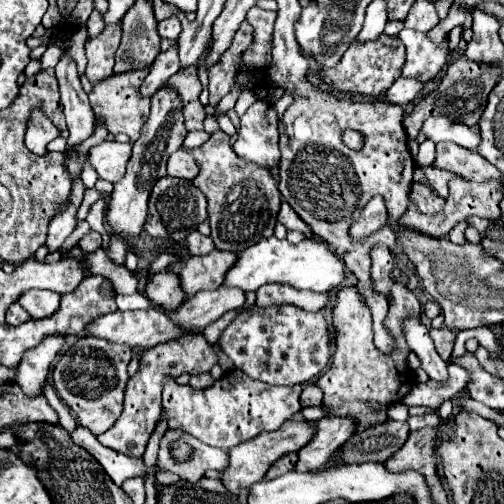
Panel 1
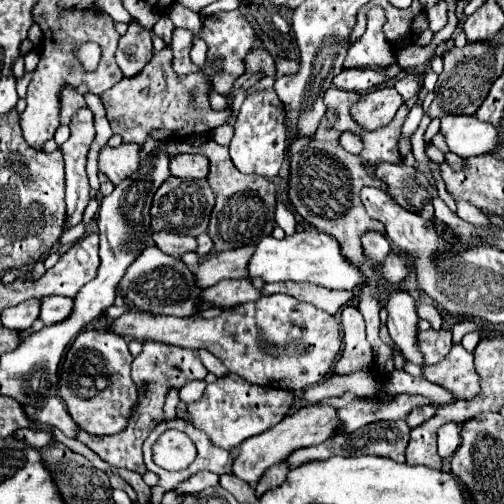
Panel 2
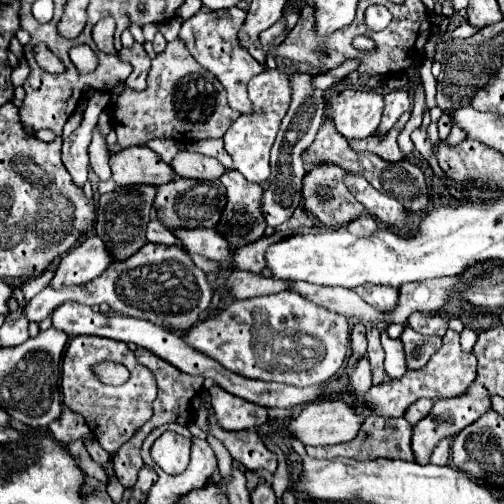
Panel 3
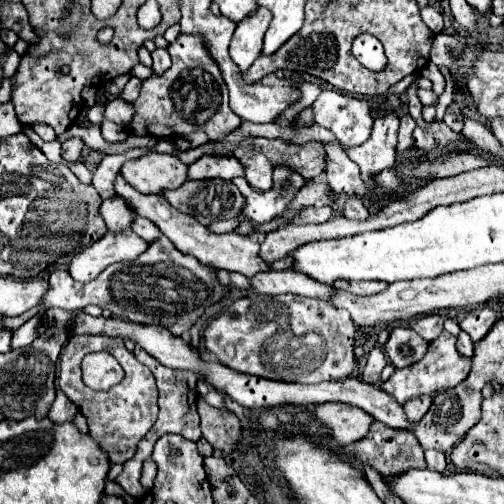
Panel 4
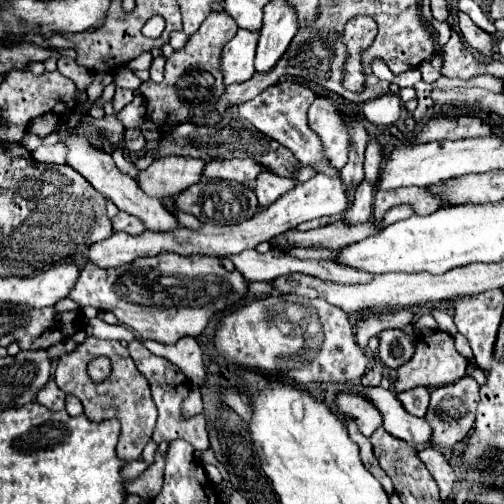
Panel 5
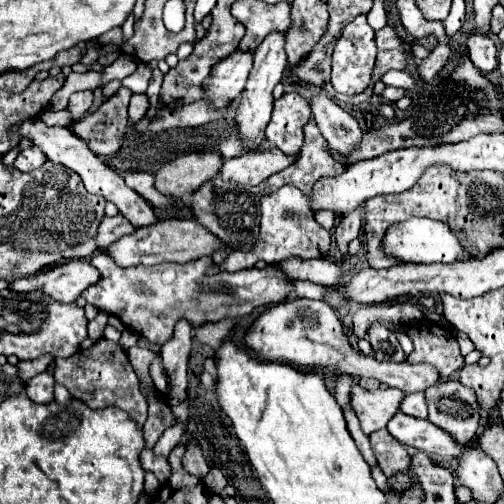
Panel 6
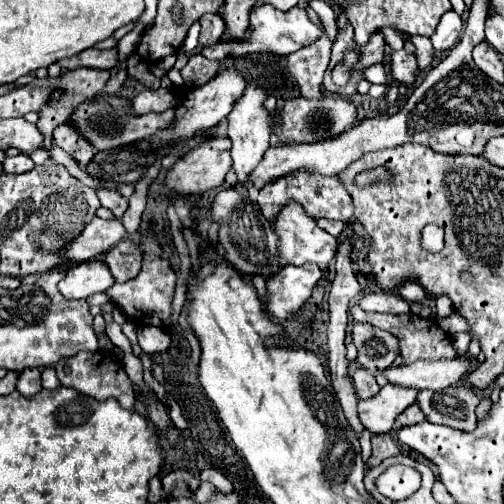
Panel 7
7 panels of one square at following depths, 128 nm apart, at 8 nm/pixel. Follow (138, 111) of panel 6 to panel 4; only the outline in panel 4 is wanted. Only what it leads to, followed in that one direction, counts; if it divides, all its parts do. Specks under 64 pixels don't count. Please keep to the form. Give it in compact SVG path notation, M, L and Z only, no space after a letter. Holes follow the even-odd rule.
M112 100L112 102L108 102L104 116L108 120L112 120L114 124L126 128L134 116L134 108L132 108L132 104L128 104L124 100Z

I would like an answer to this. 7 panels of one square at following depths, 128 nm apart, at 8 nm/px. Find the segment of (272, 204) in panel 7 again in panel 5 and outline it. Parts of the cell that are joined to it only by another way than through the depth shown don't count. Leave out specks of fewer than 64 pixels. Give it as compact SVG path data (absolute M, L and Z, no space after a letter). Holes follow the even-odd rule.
M316 98L314 100L314 104L308 110L308 126L312 128L312 132L316 132L316 136L320 136L320 142L324 144L324 156L326 156L328 164L332 164L332 168L336 168L336 170L342 170L344 162L348 160L350 142L348 142L348 130L342 122L342 114L330 98ZM298 166L294 172L292 172L292 178L296 180L296 182L306 182L306 180L310 180L312 176L316 176L318 172L316 172L316 168L312 168L312 166Z

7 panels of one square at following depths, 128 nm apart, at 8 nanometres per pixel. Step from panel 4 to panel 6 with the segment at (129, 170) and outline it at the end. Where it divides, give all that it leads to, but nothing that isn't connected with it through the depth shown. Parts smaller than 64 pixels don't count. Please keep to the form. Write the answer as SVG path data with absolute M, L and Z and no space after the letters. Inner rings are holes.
M218 150L184 154L156 172L156 190L172 198L190 196L204 182L218 176L220 164L224 164L224 158Z

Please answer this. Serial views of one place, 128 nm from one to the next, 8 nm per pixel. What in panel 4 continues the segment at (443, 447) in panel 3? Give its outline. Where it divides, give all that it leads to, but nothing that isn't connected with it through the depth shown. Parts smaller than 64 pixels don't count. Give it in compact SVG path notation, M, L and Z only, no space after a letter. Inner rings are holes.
M426 450L426 462L428 462L428 468L432 468L434 472L444 472L446 470L446 456L442 452Z

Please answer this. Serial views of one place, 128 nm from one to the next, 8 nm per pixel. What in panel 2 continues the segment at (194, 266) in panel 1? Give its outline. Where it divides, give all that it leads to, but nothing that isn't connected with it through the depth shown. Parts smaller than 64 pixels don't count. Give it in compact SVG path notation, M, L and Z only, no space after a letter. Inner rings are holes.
M236 248L220 254L212 254L204 258L196 272L198 288L212 288L222 278L246 278L248 276L248 260L252 258L252 248Z

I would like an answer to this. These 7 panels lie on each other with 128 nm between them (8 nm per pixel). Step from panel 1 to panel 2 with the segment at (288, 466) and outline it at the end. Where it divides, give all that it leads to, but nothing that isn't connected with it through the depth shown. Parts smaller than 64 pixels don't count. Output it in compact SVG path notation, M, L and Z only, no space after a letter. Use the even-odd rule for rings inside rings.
M276 464L276 466L270 466L270 468L262 474L262 478L260 478L258 486L256 486L256 496L260 498L264 492L268 492L268 490L272 490L272 488L278 488L278 486L286 480L288 470L290 470L288 464Z

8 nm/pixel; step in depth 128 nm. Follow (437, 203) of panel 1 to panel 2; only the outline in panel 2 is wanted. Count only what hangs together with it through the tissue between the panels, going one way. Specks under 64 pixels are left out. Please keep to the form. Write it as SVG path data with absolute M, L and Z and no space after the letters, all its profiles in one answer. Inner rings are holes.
M390 162L374 164L374 170L370 170L370 174L374 172L380 180L384 180L386 192L402 208L416 212L428 220L434 218L434 206L432 206L434 186L430 184L424 172L404 162L402 164L390 164Z

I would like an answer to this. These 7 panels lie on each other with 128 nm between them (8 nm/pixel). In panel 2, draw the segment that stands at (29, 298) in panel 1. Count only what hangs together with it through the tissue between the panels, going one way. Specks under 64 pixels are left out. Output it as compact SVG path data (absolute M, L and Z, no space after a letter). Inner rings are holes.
M46 296L46 298L42 298L40 320L46 326L58 324L60 320L64 320L64 318L68 318L72 314L72 304L74 304L74 298L66 298L66 296Z

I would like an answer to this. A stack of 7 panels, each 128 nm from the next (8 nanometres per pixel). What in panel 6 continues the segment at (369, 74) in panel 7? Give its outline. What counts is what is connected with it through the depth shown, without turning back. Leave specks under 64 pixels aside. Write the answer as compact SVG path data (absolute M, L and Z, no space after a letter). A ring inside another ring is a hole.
M389 70L382 77L382 82L388 86L411 90L415 86L416 77L406 71Z

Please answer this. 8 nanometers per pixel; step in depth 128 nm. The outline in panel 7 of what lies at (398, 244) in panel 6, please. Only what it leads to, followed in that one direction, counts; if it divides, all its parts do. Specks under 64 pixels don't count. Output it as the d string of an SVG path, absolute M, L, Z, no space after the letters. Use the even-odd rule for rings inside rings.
M428 224L424 230L422 230L422 246L430 252L440 252L444 248L444 232L440 226L434 226L434 224Z

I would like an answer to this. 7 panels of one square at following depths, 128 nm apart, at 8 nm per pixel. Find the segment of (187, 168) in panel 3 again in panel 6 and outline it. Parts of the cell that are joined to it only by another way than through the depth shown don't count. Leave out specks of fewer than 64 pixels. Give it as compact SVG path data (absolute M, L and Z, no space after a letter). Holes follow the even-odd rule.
M268 148L262 152L224 160L220 174L224 180L230 180L240 186L260 186L268 176L294 164L296 158L298 156L286 156L278 148Z

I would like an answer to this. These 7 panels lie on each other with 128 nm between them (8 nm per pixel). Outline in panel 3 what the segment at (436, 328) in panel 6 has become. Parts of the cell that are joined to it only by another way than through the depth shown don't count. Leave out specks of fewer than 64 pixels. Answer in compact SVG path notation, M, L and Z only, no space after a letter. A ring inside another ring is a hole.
M448 330L442 336L442 346L440 350L428 360L428 364L420 370L408 370L402 378L398 380L384 380L378 386L372 386L362 398L364 398L364 406L354 406L352 410L366 416L384 416L384 418L400 418L404 416L406 408L420 400L420 398L432 398L432 400L440 400L440 398L452 398L452 396L460 396L468 390L468 386L474 382L476 378L476 356L474 354L466 354L460 348L458 342L458 332Z

